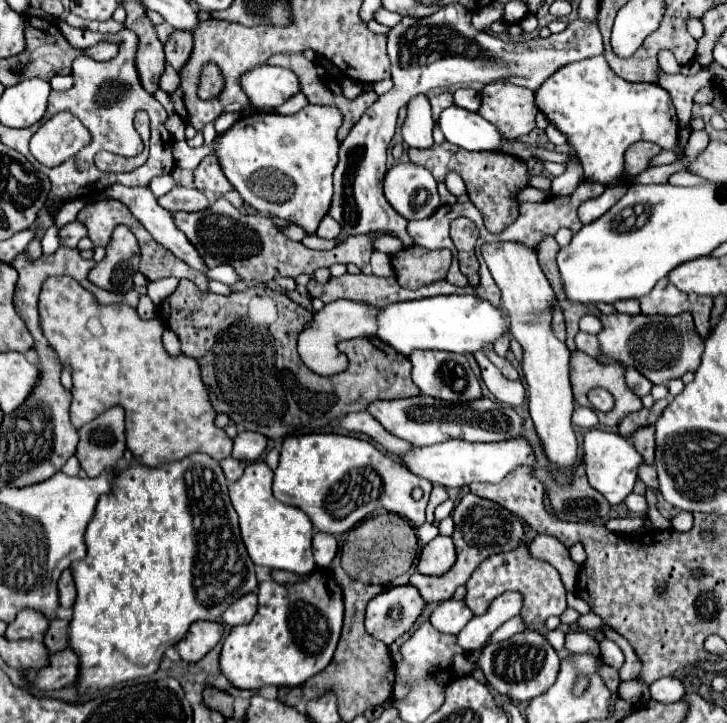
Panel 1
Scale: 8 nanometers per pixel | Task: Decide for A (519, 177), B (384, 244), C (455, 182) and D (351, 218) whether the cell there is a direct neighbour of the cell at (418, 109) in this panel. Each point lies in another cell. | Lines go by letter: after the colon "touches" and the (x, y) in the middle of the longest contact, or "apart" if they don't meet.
A: touches (420, 148)
B: apart
C: apart
D: touches (415, 95)

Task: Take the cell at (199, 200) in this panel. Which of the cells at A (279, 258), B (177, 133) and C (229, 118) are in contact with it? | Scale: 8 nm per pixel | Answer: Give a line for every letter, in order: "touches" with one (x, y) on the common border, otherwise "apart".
A: touches (193, 211)
B: apart
C: apart

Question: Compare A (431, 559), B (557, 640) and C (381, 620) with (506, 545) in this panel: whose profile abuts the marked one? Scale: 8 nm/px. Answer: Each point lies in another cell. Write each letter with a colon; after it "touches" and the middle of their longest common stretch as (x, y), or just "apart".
A: touches (448, 569)
B: apart
C: touches (418, 590)

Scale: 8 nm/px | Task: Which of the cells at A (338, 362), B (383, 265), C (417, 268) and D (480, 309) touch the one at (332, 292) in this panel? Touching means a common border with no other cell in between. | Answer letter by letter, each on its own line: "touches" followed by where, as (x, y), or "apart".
A: touches (353, 300)
B: touches (383, 277)
C: touches (418, 287)
D: touches (426, 297)

